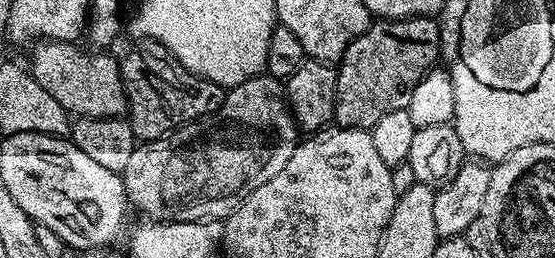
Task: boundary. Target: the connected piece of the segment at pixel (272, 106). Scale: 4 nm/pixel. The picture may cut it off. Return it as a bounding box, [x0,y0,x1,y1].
[120,74,300,221]

